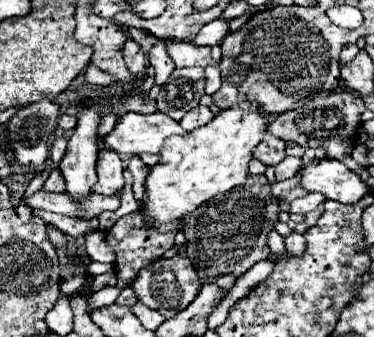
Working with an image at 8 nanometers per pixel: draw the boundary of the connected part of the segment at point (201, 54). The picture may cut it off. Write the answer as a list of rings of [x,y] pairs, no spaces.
[[[166,40],[166,48],[170,58],[174,60],[176,68],[188,66],[210,66],[214,64],[210,56],[210,46],[192,46],[190,42],[170,42]]]

